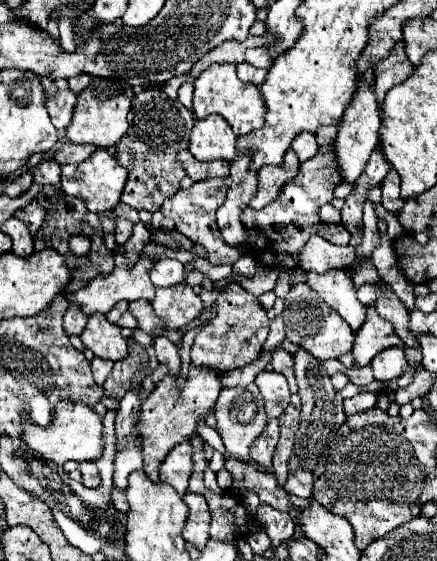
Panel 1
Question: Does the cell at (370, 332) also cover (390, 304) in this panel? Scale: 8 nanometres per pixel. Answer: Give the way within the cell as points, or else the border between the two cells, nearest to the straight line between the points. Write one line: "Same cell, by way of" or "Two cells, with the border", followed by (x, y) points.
Two cells, with the border (375, 305), (377, 313), (393, 324), (394, 332), (405, 347)

